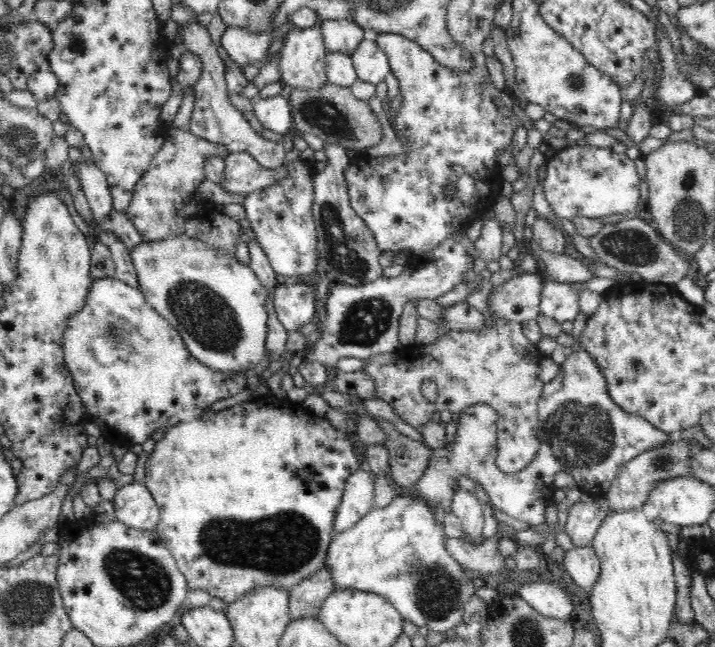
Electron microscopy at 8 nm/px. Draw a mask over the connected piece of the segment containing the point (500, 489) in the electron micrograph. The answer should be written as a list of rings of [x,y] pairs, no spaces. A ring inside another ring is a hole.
[[[586,349],[574,350],[565,362],[560,366],[556,376],[547,383],[543,383],[543,392],[540,396],[535,423],[535,436],[538,446],[535,448],[534,457],[520,471],[506,472],[498,467],[497,447],[497,410],[486,403],[478,403],[466,408],[460,415],[457,424],[457,436],[447,448],[435,449],[434,460],[420,481],[418,495],[425,496],[434,504],[434,508],[443,506],[447,512],[453,494],[452,486],[456,485],[458,476],[467,476],[479,481],[486,493],[492,499],[494,507],[503,511],[516,520],[527,524],[530,529],[542,526],[545,523],[547,505],[559,497],[555,490],[554,481],[560,472],[564,472],[582,488],[588,485],[597,485],[606,495],[609,492],[611,482],[617,474],[622,463],[629,462],[634,455],[640,454],[647,447],[655,443],[666,442],[668,433],[654,426],[641,416],[626,412],[618,406],[610,396],[608,383],[603,370]]]

